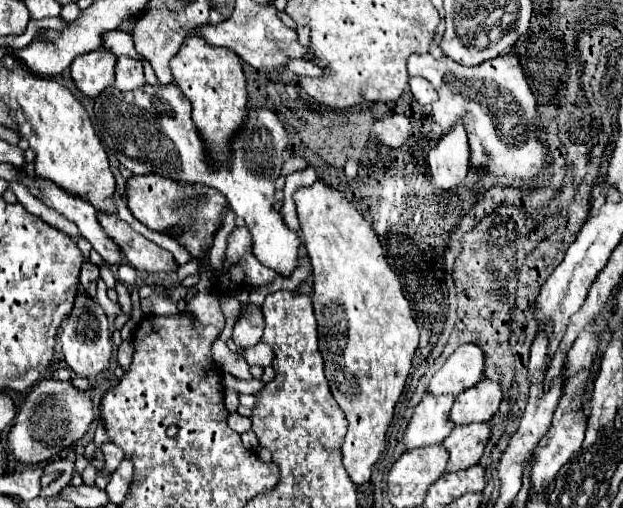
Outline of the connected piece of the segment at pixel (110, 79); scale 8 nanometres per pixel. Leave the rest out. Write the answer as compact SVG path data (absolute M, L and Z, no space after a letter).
M98 49L92 51L90 55L76 57L70 69L76 87L86 97L96 97L106 87L114 85L114 67L116 67L116 57L110 55L110 51L106 49Z

